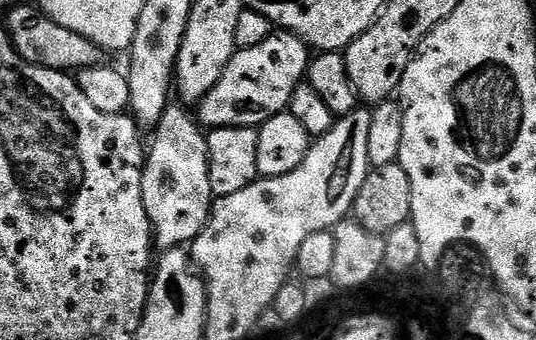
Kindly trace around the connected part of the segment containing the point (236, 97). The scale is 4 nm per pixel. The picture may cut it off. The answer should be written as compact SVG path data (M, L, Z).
M286 31L272 32L265 43L238 50L229 59L218 83L199 102L198 124L208 130L226 125L262 125L273 115L286 110L293 91L304 80L308 64L309 46Z

